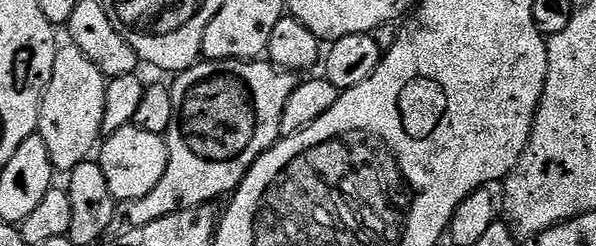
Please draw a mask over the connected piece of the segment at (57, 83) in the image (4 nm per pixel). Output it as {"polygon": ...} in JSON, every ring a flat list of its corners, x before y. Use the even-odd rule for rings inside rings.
{"polygon":[[71,44,61,45,56,52,50,84,44,89,44,98,40,101,38,127,46,152,50,152,50,160,57,171,70,172,93,157,102,138,100,129,105,108,106,76,92,63,90,56,86,56,86,52]]}

